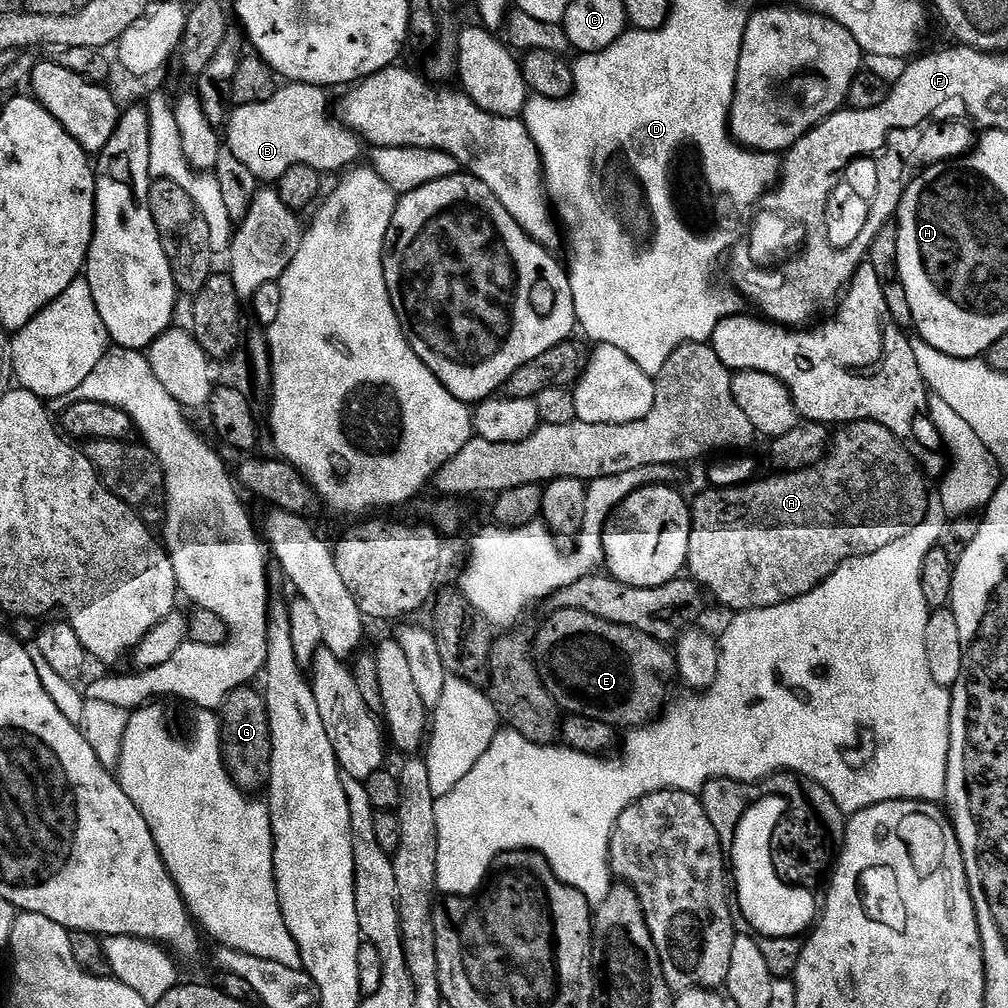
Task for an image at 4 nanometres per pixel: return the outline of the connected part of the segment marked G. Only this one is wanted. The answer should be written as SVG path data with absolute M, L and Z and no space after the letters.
M252 686L234 689L218 709L220 718L220 749L224 752L224 764L232 781L246 794L260 794L267 789L272 761L272 731L270 714L263 691Z

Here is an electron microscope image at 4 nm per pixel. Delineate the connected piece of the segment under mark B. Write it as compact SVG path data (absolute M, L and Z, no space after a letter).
M285 83L266 102L233 107L226 125L226 148L261 182L279 181L290 166L314 166L322 174L343 173L357 163L362 141L328 109L328 95L318 84Z

